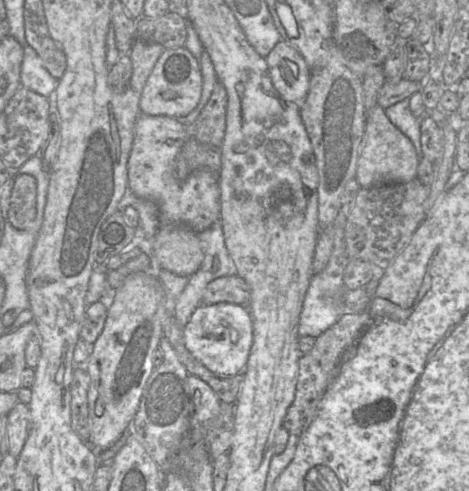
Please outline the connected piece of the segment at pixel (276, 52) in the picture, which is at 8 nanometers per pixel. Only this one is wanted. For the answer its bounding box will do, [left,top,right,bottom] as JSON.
[265,40,311,107]

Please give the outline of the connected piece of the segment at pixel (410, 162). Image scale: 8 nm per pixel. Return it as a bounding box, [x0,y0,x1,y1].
[355,104,419,188]

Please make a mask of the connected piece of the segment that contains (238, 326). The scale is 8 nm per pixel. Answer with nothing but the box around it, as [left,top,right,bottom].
[183,302,253,376]

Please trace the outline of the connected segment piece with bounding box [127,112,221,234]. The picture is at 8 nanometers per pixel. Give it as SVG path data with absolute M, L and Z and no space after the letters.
M140 112L127 163L128 187L135 196L151 200L157 205L160 226L181 225L198 234L220 223L219 174L208 169L198 169L182 181L174 176L175 158L187 139L188 127L177 119Z

